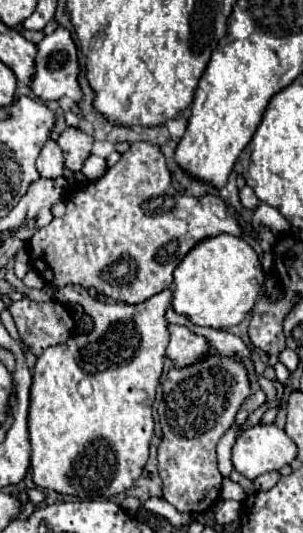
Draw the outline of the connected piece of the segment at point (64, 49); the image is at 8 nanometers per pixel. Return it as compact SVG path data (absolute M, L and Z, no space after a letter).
M59 27L55 33L47 35L41 43L37 43L37 47L39 47L39 53L35 59L35 77L31 79L33 93L43 101L61 99L61 97L79 101L83 97L79 87L79 59L77 59L77 45L69 29Z

